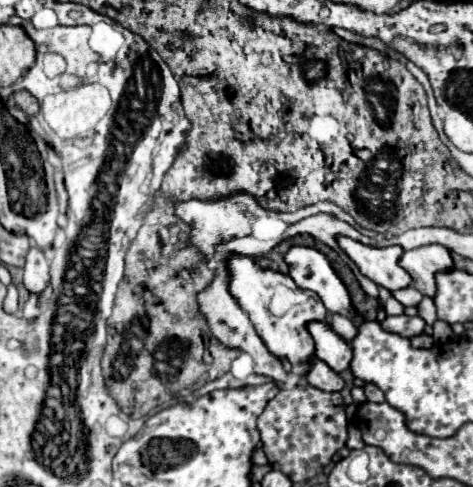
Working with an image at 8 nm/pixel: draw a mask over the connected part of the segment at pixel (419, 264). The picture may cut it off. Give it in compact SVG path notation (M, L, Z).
M424 245L412 251L404 251L400 265L412 275L412 285L426 297L436 295L434 275L438 271L450 271L454 267L452 255L442 245Z

